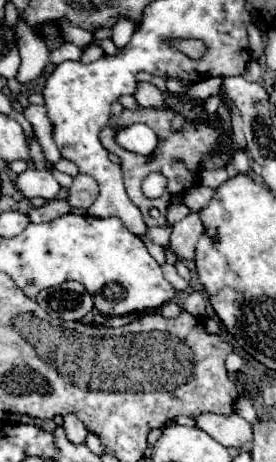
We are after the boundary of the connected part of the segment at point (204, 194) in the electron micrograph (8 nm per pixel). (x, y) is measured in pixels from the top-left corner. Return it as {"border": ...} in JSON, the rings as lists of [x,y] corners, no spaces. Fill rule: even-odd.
{"border":[[[193,186],[191,190],[185,192],[183,196],[183,204],[187,204],[191,210],[201,210],[209,204],[209,200],[213,198],[213,190],[207,186]]]}

